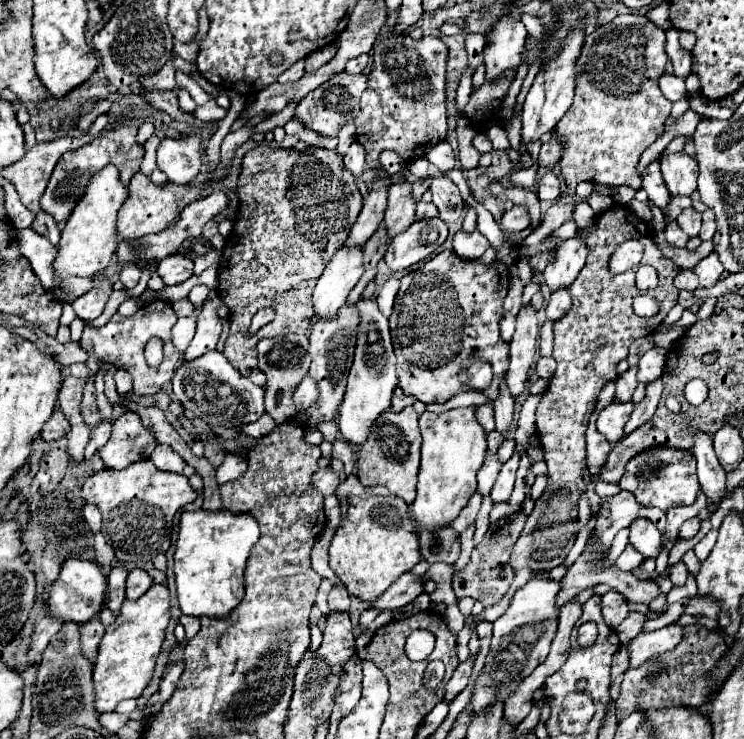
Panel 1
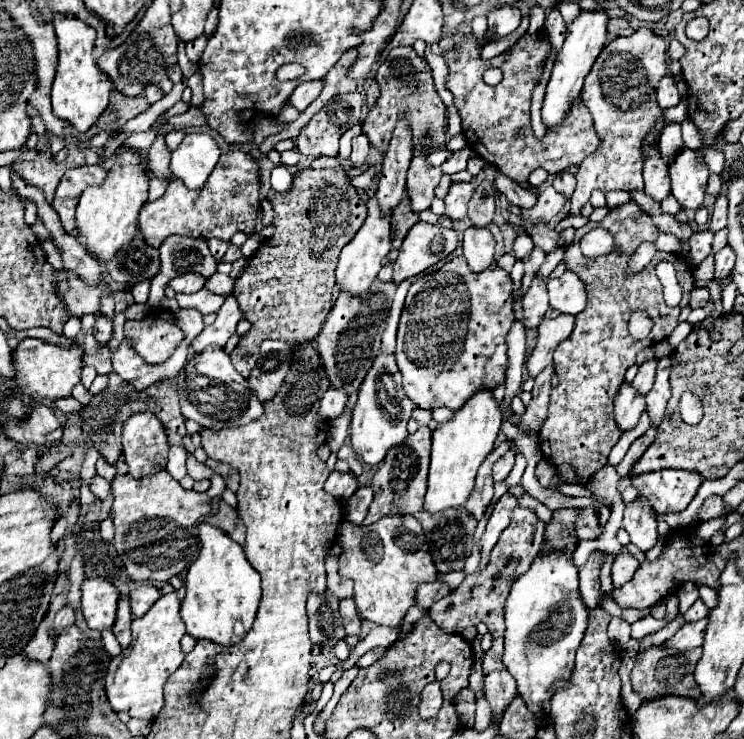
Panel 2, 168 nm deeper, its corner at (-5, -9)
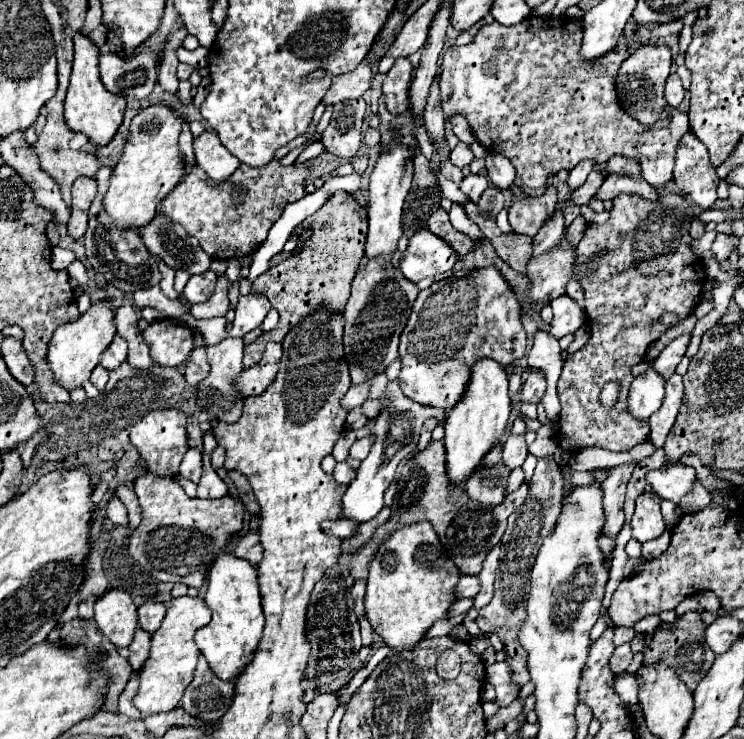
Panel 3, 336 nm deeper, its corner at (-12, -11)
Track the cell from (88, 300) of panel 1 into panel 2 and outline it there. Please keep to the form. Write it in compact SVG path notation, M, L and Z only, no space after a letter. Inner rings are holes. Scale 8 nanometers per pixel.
M97 314L97 320L95 320L93 330L95 330L95 340L97 340L99 348L107 346L109 340L113 338L113 324L111 324L109 318L103 316L103 314Z

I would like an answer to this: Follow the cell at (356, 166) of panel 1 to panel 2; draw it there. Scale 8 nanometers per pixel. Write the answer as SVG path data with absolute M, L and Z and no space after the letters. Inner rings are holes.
M365 134L353 138L353 152L351 152L353 166L361 166L367 160L367 154L369 154L369 140L365 138Z

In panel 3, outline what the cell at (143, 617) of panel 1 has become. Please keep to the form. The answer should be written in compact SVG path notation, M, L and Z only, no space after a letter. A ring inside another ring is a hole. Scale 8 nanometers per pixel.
M180 596L168 602L168 612L162 620L162 626L152 634L150 656L144 662L144 666L138 672L134 672L138 680L138 690L132 702L142 712L142 716L170 712L180 704L180 696L192 678L200 652L194 644L194 632L196 628L204 626L204 622L208 620L210 620L210 612L202 598Z

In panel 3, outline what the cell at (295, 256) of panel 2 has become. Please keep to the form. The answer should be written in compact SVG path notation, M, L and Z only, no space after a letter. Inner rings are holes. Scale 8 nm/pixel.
M334 192L316 214L308 216L302 222L298 238L298 244L302 244L302 248L296 248L290 258L266 270L252 282L252 290L256 294L264 294L270 300L272 308L280 312L280 322L278 328L274 328L272 332L264 332L260 338L244 348L244 368L260 362L266 344L270 340L282 342L284 336L306 316L318 310L334 314L344 310L344 304L350 296L350 282L358 272L364 256L366 230L366 210L348 192ZM304 232L308 232L308 238L302 238Z

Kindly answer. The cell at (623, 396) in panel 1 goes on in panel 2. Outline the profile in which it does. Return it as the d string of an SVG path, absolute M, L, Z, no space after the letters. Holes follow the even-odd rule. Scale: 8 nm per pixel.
M657 358L647 360L639 366L639 372L633 380L633 386L639 390L639 394L647 394L655 382L655 370L657 370Z

